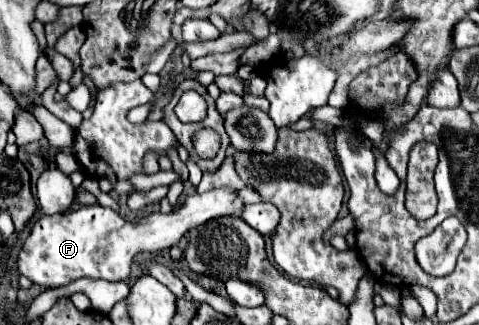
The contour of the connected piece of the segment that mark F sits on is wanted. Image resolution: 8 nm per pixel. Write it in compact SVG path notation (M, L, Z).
M221 187L201 195L195 193L187 197L177 211L171 211L167 215L151 213L149 217L139 219L137 223L127 223L119 217L117 211L101 205L41 217L19 253L19 273L43 287L63 287L81 277L123 281L129 277L131 261L137 253L169 249L177 245L181 237L189 233L193 227L199 227L219 217L239 217L243 207L245 203L241 201L235 189Z

